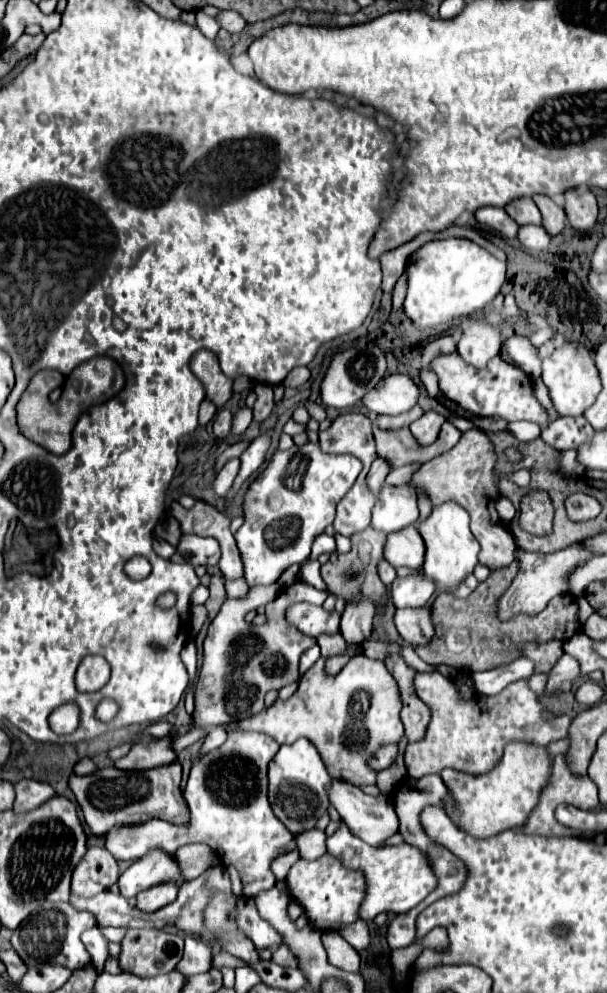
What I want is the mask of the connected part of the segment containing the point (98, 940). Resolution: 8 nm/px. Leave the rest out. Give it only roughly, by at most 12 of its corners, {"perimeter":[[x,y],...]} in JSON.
{"perimeter":[[101,926],[81,936],[101,974],[109,956]]}

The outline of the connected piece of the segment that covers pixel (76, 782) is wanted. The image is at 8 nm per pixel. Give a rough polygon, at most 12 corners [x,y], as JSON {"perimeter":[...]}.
{"perimeter":[[181,764],[69,778],[93,834],[185,824]]}

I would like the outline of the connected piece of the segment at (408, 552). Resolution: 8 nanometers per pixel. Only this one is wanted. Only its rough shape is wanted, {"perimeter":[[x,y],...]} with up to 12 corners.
{"perimeter":[[415,524],[387,534],[391,566],[419,568],[425,544]]}

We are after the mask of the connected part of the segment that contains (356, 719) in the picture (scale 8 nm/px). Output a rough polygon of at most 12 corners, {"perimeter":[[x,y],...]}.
{"perimeter":[[319,658],[291,698],[223,728],[305,736],[331,776],[377,778],[371,752],[405,732],[381,660]]}

